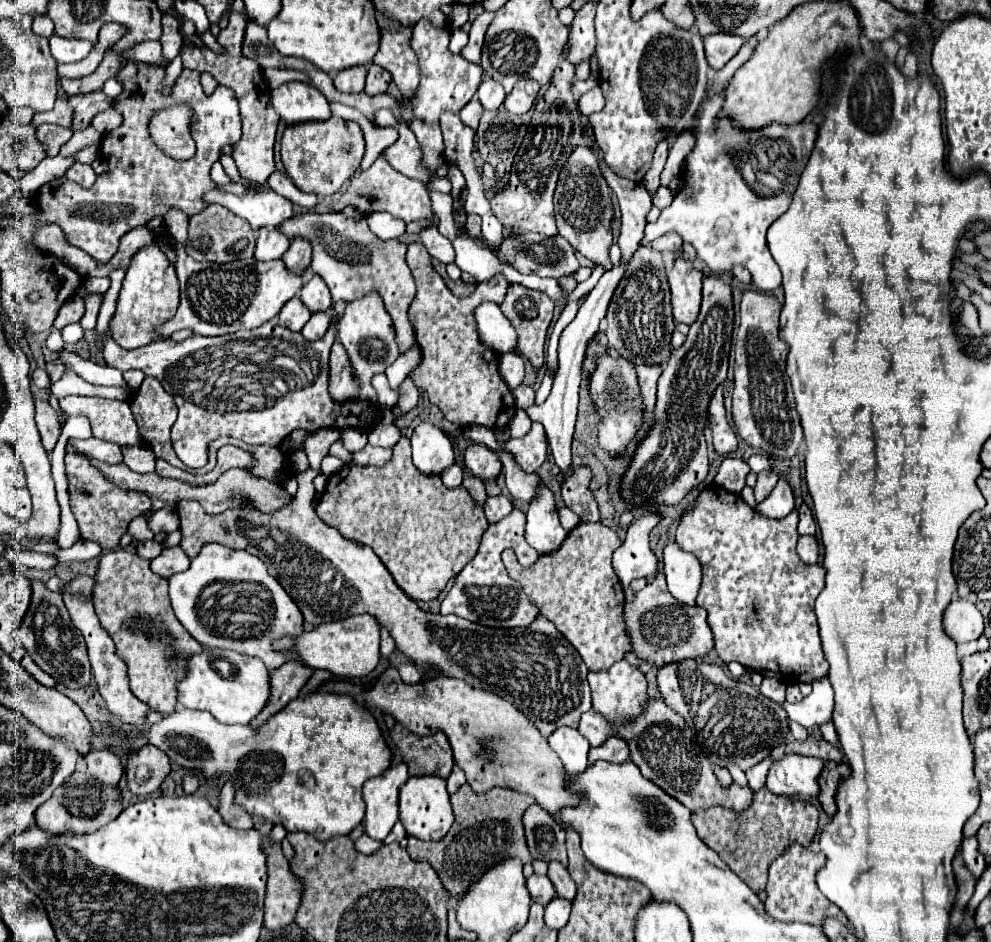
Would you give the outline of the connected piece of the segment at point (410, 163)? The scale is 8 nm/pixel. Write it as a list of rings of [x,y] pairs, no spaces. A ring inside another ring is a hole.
[[[380,109],[374,119],[378,125],[390,125],[390,127],[398,129],[398,133],[400,133],[398,141],[394,145],[390,145],[388,149],[384,149],[382,155],[386,157],[386,161],[402,175],[418,179],[418,181],[426,181],[426,177],[430,177],[432,173],[420,165],[422,153],[420,153],[414,133],[408,129],[408,125],[398,121],[390,109]]]

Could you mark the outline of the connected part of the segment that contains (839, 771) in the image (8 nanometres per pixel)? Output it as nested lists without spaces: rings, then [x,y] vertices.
[[[826,763],[824,771],[822,771],[822,777],[820,777],[820,803],[822,803],[822,809],[826,811],[828,817],[834,817],[836,815],[836,791],[838,791],[838,785],[842,779],[850,777],[850,765],[846,763]]]

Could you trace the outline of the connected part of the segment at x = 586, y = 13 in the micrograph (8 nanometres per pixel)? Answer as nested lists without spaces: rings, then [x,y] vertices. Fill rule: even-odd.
[[[586,3],[574,17],[568,33],[568,53],[566,59],[572,65],[586,61],[594,53],[594,13],[596,5]]]

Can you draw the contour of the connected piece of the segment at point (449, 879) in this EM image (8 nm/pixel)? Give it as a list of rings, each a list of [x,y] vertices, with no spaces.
[[[462,785],[462,789],[450,795],[450,799],[456,811],[456,821],[446,837],[434,843],[426,843],[414,835],[408,835],[408,853],[414,859],[426,859],[434,867],[452,901],[460,901],[468,893],[468,887],[472,887],[490,867],[510,857],[520,857],[520,861],[532,863],[522,823],[524,811],[536,803],[532,795],[500,787],[490,789],[490,793],[476,795],[470,785]]]

